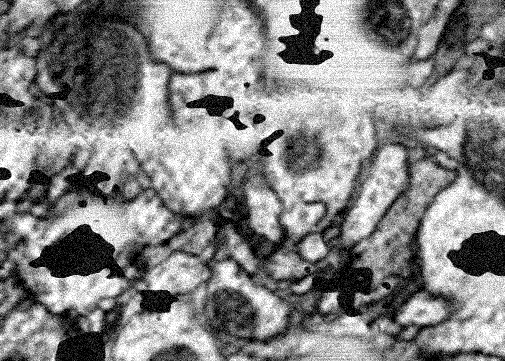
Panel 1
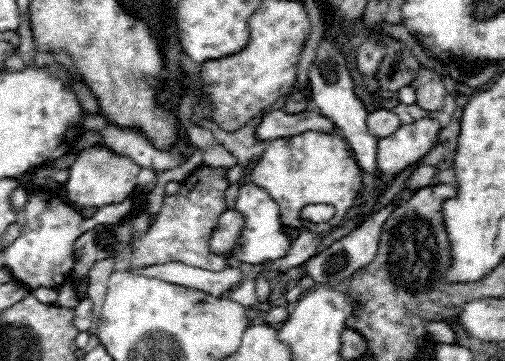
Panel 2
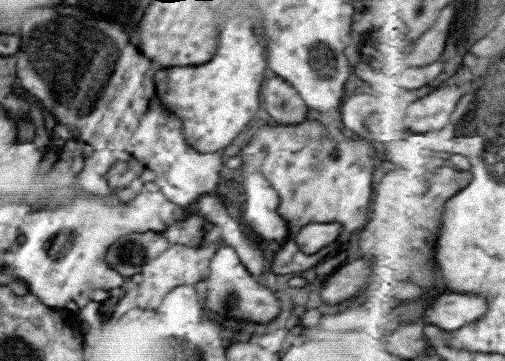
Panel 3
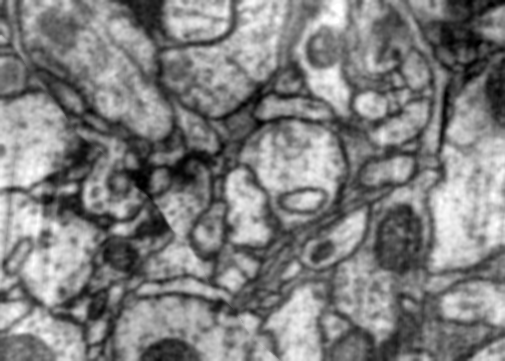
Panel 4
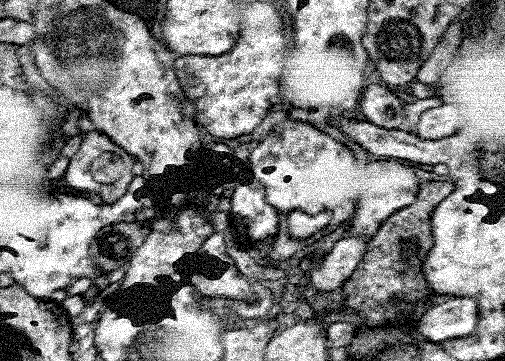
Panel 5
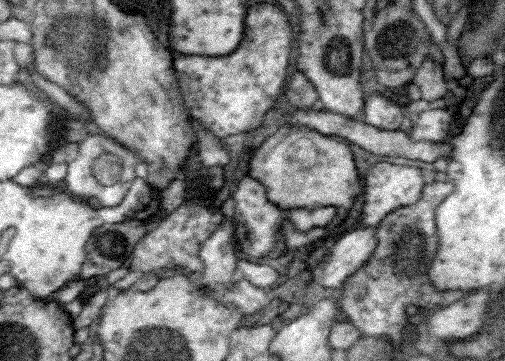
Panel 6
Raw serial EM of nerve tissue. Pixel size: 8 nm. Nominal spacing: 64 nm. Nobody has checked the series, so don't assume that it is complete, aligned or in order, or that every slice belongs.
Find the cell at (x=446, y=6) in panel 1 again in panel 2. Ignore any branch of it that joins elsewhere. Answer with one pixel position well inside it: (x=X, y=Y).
(x=431, y=92)

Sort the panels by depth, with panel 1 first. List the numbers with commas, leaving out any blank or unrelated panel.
1, 3, 5, 6, 4, 2

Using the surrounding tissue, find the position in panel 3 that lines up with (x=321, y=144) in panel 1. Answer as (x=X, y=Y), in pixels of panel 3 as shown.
(x=334, y=166)

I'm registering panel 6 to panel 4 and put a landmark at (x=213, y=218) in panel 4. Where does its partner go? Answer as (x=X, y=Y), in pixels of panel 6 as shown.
(x=225, y=232)

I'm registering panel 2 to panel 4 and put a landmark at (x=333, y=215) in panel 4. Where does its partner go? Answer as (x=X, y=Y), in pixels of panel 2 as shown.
(x=345, y=229)

